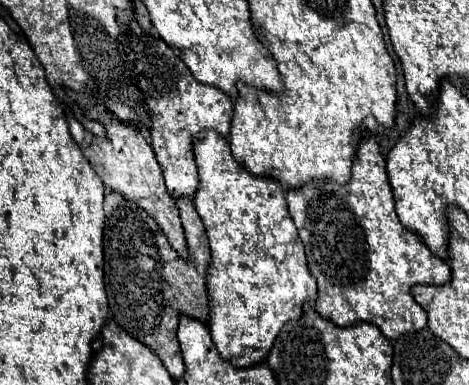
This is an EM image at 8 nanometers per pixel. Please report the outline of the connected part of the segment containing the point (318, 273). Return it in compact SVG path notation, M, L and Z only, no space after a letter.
M375 134L361 140L347 184L309 182L305 188L287 190L287 204L305 246L309 272L317 280L315 310L323 318L337 326L371 322L389 340L427 326L427 314L413 300L411 288L415 284L447 284L451 268L425 246L417 232L399 222Z

